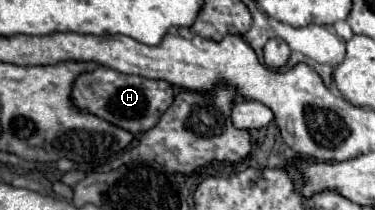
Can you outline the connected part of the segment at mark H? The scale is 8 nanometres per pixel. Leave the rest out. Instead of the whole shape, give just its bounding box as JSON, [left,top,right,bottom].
[73,67,175,135]

